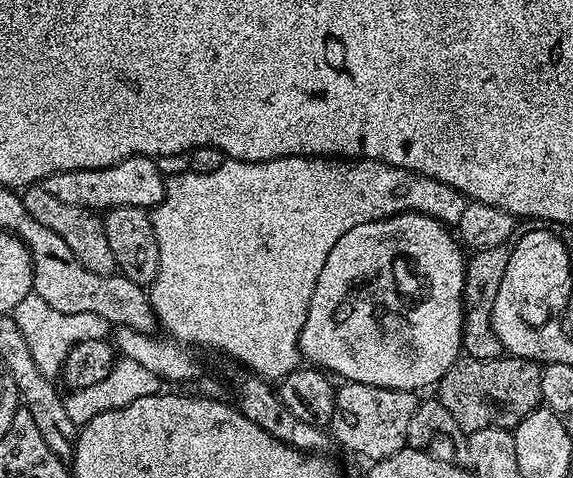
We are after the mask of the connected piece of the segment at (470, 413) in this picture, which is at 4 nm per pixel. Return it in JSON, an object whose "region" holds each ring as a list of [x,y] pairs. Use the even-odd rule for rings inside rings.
{"region":[[[464,356],[441,376],[438,383],[438,397],[446,412],[450,412],[450,416],[454,416],[454,420],[458,420],[458,424],[466,432],[478,428],[502,428],[503,430],[515,428],[526,415],[534,412],[541,405],[541,367],[525,358],[501,356],[490,360],[478,360]]]}

